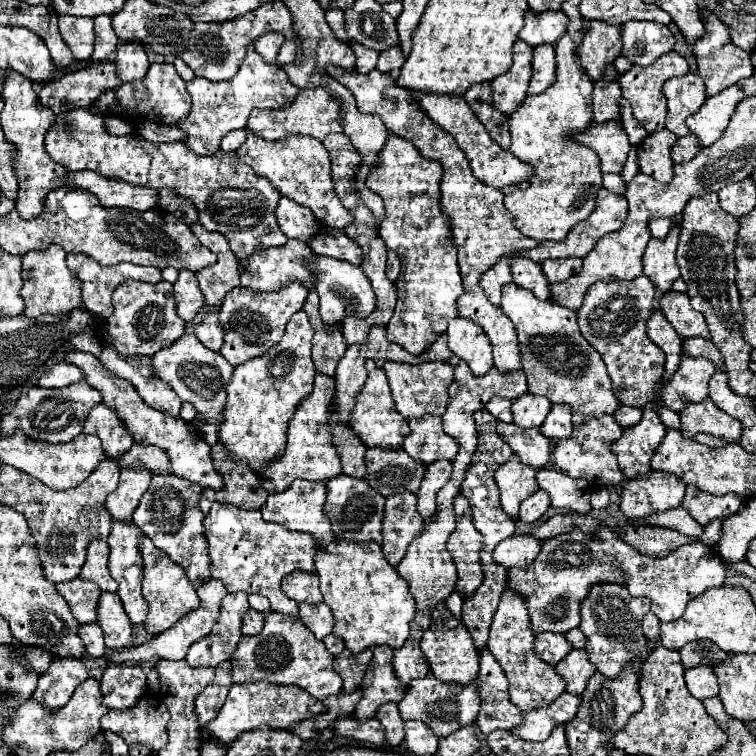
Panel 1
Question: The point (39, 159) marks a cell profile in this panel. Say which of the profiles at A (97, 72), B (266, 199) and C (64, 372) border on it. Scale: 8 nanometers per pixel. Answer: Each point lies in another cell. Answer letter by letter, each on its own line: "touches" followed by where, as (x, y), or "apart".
A: touches (43, 105)
B: touches (60, 163)
C: apart

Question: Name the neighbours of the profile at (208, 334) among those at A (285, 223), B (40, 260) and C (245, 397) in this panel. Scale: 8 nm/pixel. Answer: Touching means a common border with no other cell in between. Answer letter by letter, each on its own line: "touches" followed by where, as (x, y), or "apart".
A: apart
B: apart
C: apart

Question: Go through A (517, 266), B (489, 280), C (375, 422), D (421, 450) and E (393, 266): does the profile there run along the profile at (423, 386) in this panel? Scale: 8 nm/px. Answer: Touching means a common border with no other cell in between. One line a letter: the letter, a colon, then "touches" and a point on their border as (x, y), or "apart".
A: apart
B: apart
C: touches (392, 396)
D: touches (425, 415)
E: apart

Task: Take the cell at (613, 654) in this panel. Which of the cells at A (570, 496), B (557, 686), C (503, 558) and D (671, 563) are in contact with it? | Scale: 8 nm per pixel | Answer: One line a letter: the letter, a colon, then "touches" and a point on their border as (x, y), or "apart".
A: apart
B: apart
C: apart
D: touches (588, 591)

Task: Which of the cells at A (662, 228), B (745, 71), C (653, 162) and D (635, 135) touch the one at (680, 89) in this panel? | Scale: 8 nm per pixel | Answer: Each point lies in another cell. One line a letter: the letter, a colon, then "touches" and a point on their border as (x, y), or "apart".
A: apart
B: touches (704, 84)
C: touches (671, 132)
D: apart

